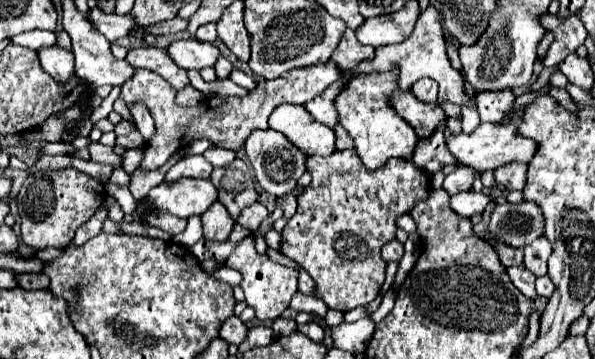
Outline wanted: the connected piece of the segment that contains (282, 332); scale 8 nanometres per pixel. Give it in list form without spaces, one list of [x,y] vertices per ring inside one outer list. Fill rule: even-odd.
[[[278,317],[272,323],[272,331],[274,331],[276,337],[286,337],[286,335],[296,331],[296,321],[294,319],[286,319],[286,317]]]

